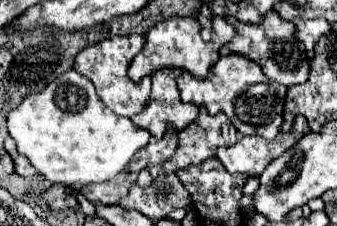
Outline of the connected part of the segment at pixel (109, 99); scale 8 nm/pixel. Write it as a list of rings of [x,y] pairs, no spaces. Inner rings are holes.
[[[139,34],[115,36],[115,38],[109,38],[109,40],[97,42],[91,48],[85,48],[75,58],[75,66],[73,68],[79,74],[87,76],[95,84],[95,90],[97,90],[99,98],[117,116],[129,116],[131,118],[131,116],[139,114],[145,108],[145,104],[149,102],[149,98],[151,98],[151,80],[149,78],[145,78],[143,82],[137,84],[137,82],[131,82],[131,78],[127,76],[129,64],[139,54],[143,44],[145,44],[145,36],[139,36]]]

